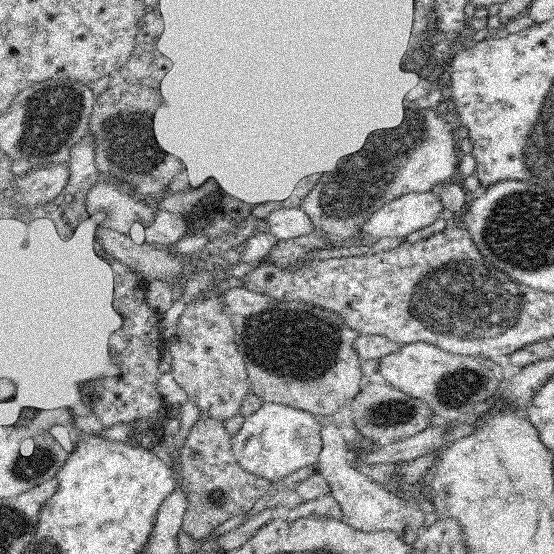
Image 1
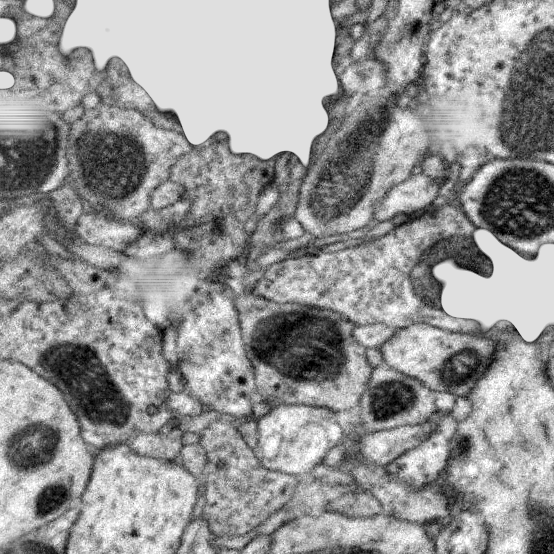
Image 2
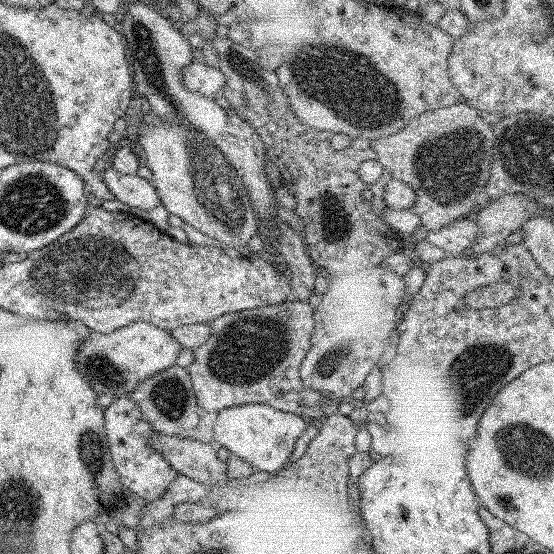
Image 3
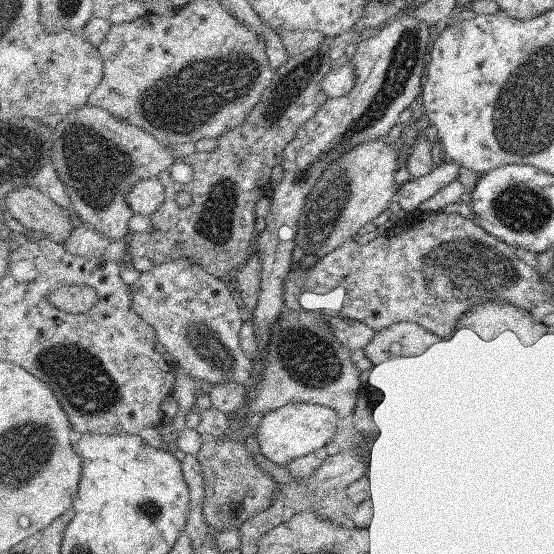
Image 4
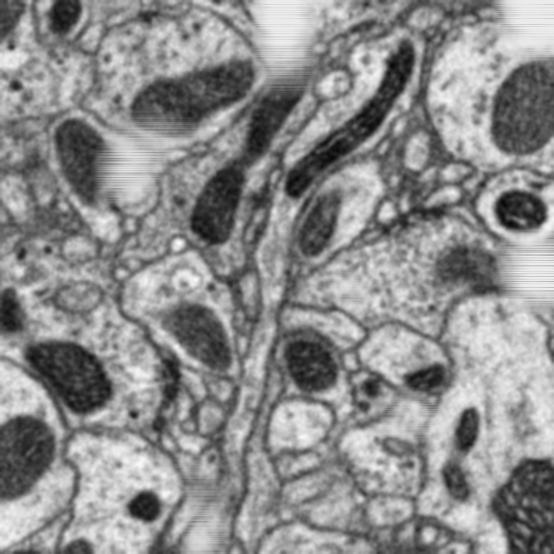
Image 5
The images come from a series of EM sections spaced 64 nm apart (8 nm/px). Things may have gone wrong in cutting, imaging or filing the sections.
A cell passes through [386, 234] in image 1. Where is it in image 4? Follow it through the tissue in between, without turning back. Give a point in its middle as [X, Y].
[414, 193]

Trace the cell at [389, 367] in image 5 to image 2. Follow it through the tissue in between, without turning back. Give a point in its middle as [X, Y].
[449, 362]

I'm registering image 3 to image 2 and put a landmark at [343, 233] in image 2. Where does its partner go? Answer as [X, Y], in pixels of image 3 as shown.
[210, 233]

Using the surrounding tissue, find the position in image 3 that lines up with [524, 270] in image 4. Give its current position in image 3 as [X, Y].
[29, 270]

